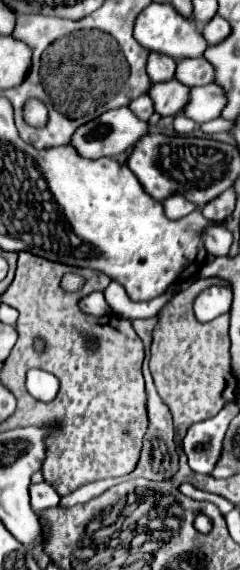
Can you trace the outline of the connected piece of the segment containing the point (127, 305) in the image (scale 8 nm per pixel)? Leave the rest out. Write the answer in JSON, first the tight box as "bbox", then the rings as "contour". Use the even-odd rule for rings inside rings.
{"bbox":[104,282,174,320],"contour":[[[110,282],[110,286],[104,290],[104,296],[106,296],[106,302],[114,314],[118,314],[122,318],[136,320],[136,318],[156,316],[164,308],[164,304],[171,300],[174,295],[162,294],[162,296],[148,300],[148,302],[132,302],[118,282]]]}

